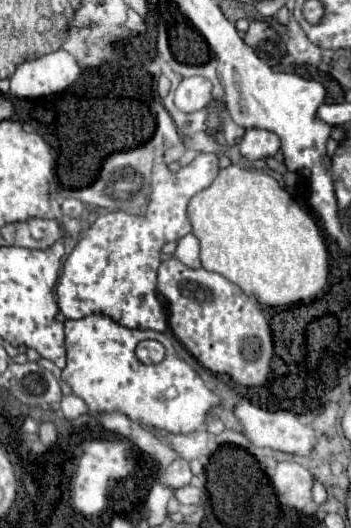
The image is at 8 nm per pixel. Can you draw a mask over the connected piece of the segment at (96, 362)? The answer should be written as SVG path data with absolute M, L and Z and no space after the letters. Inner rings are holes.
M91 314L81 320L65 320L65 348L67 366L61 378L71 386L73 394L87 404L93 416L117 412L139 424L187 434L201 428L205 414L219 404L219 398L203 384L201 376L177 356L171 340L161 332L133 330L119 326L105 314ZM145 338L159 340L165 346L167 356L163 362L143 364L135 356L135 346Z

